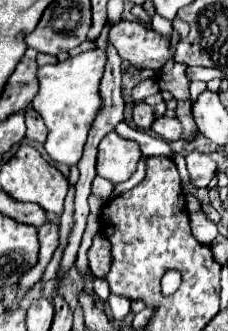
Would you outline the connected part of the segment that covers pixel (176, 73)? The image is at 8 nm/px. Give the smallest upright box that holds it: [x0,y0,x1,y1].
[158,64,190,100]

